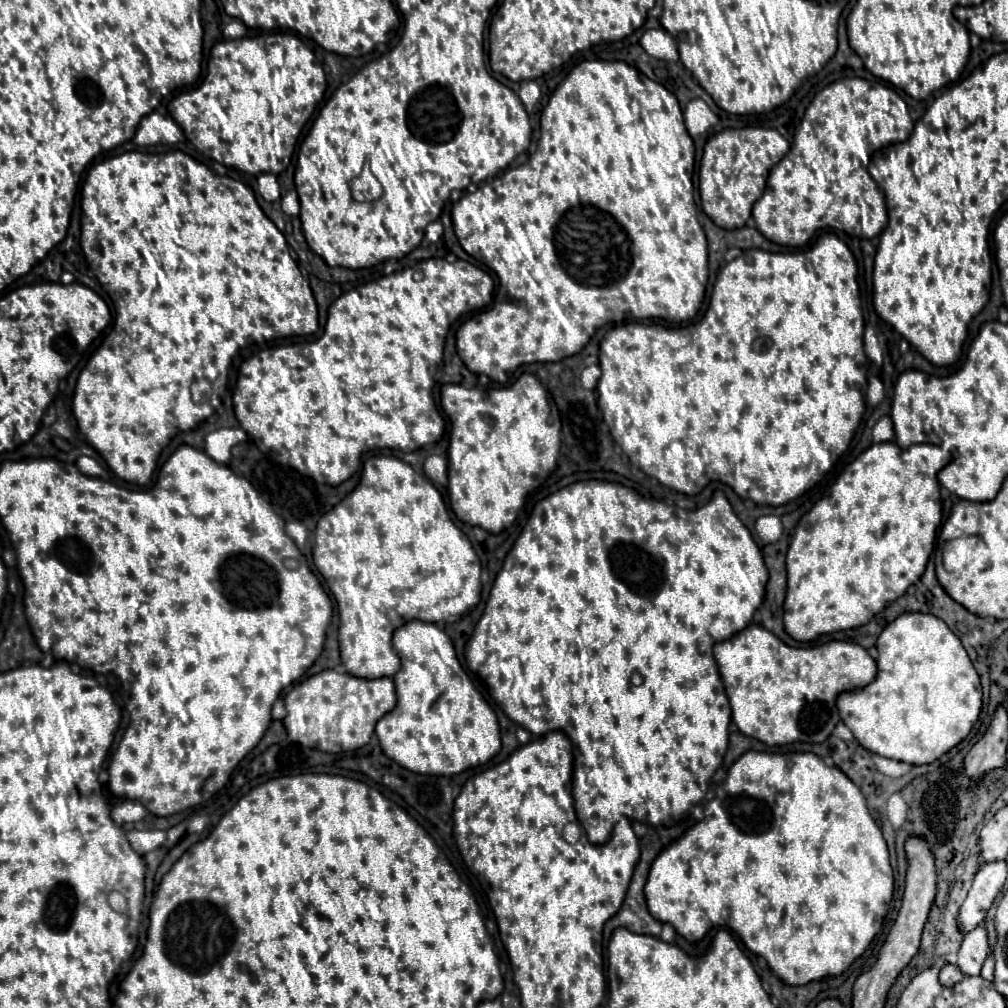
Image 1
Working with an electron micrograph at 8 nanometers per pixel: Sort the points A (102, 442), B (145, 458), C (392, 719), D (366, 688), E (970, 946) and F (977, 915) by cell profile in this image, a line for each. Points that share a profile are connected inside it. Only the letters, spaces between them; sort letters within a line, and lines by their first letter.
A B
C
D
E
F

